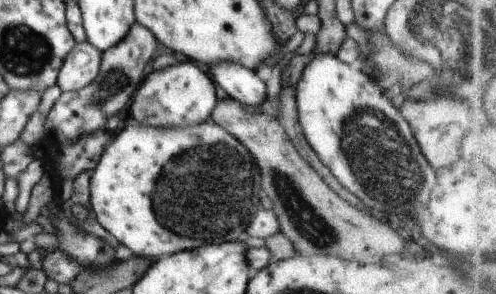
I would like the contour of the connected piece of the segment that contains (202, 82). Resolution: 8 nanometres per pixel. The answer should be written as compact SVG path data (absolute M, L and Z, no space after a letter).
M191 61L177 62L144 76L136 89L130 106L130 116L140 125L151 127L185 127L200 124L211 118L217 99L218 87L209 72L200 70Z

